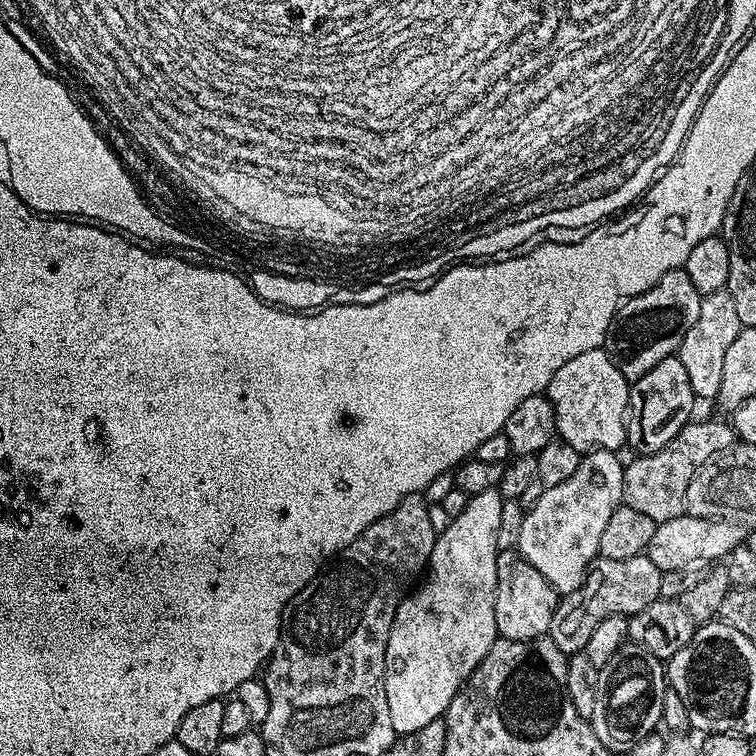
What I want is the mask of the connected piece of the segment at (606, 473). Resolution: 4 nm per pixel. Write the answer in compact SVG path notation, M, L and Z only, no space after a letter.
M597 450L587 453L581 459L578 470L574 470L574 474L566 478L566 482L558 482L558 486L546 490L542 498L538 498L538 502L525 511L518 551L560 594L572 592L585 583L590 572L588 563L597 559L600 551L599 543L605 533L606 522L624 500L625 465L622 460L620 464L618 457L616 452Z

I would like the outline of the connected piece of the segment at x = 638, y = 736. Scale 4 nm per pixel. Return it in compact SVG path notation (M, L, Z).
M626 642L606 662L606 666L599 668L597 704L594 706L593 716L590 719L594 734L598 734L598 742L606 746L613 754L626 754L634 745L653 735L660 724L656 716L616 716L616 704L624 708L629 704L634 711L640 712L644 707L652 708L664 700L664 688L666 692L666 668L665 665L650 650L646 650L637 644Z

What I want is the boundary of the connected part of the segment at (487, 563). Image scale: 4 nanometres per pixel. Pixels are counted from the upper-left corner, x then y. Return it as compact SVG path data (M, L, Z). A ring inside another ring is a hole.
M496 491L494 495L488 496L485 492L477 496L467 497L464 509L453 515L450 526L446 532L436 537L436 545L429 556L426 574L429 576L492 576L492 580L498 582L495 573L495 560L498 553L498 521L502 519L502 506L505 499Z

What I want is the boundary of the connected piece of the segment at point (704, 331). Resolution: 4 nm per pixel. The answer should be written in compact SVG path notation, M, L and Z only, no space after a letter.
M728 291L715 292L701 299L698 322L686 330L686 338L682 338L678 353L682 366L686 366L686 374L690 374L690 386L701 401L711 401L720 393L720 358L730 342L734 342L741 327L732 305L732 295Z

